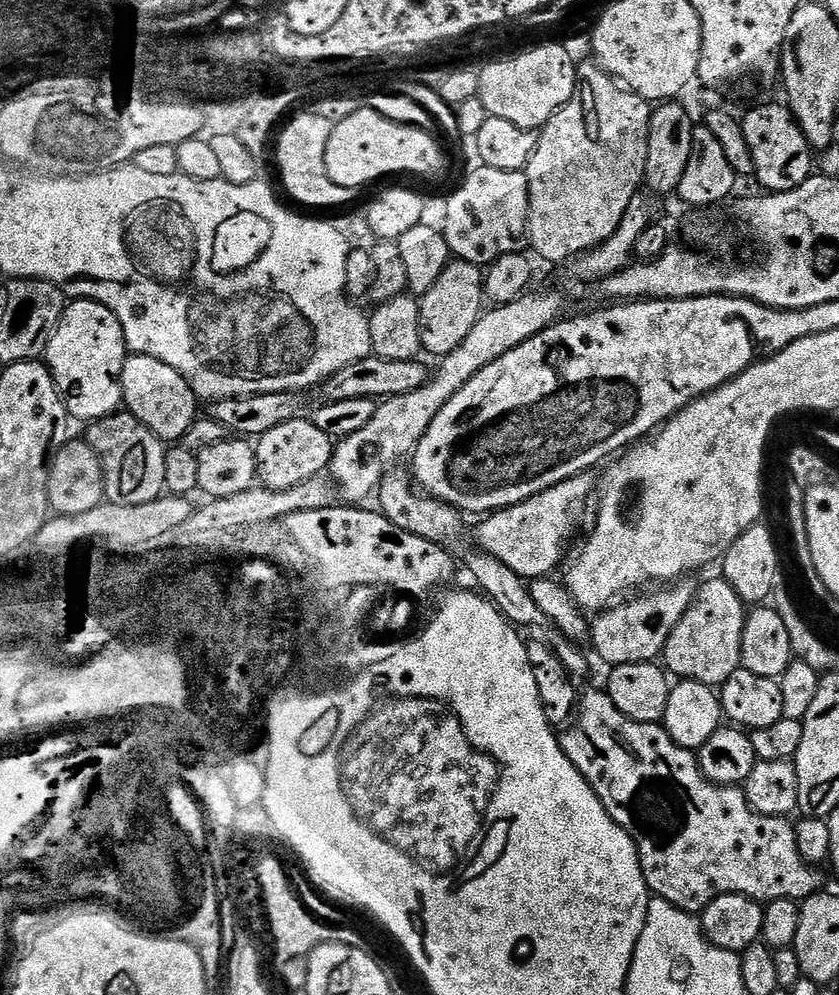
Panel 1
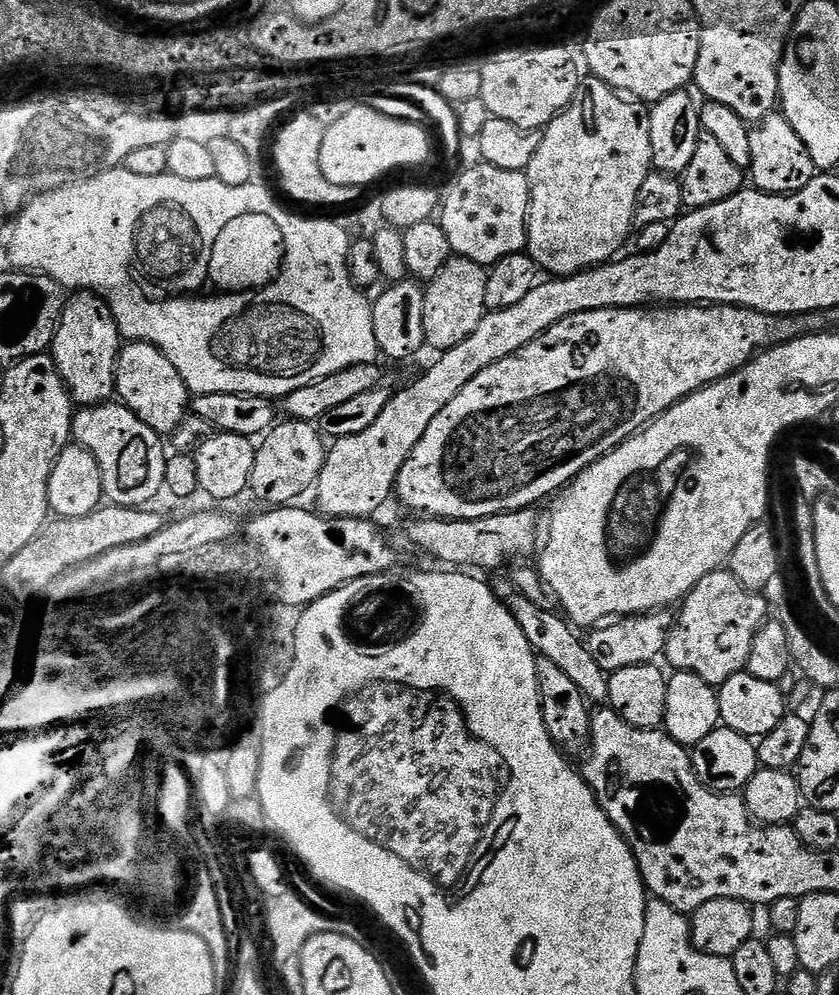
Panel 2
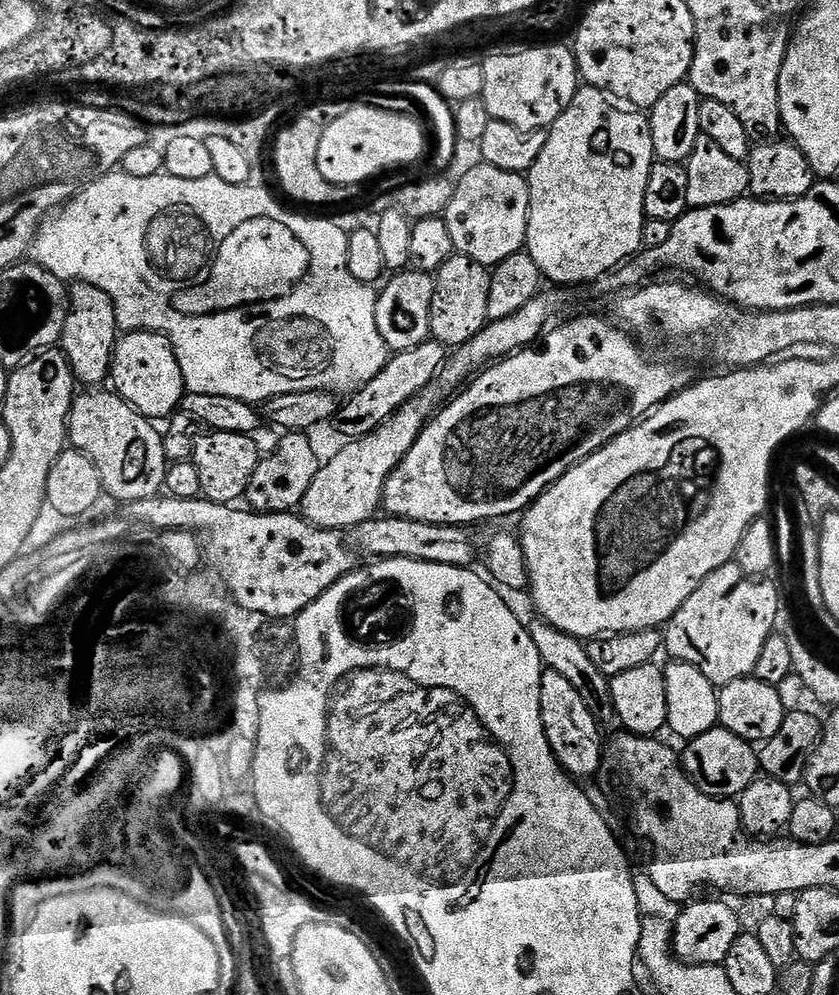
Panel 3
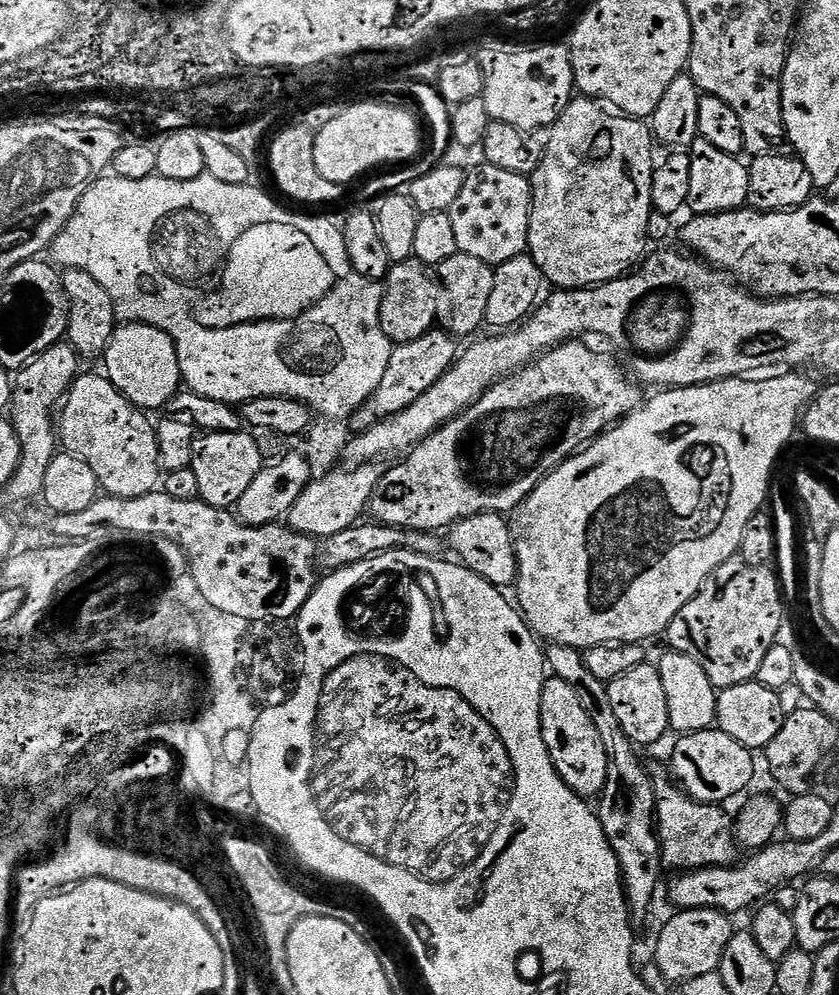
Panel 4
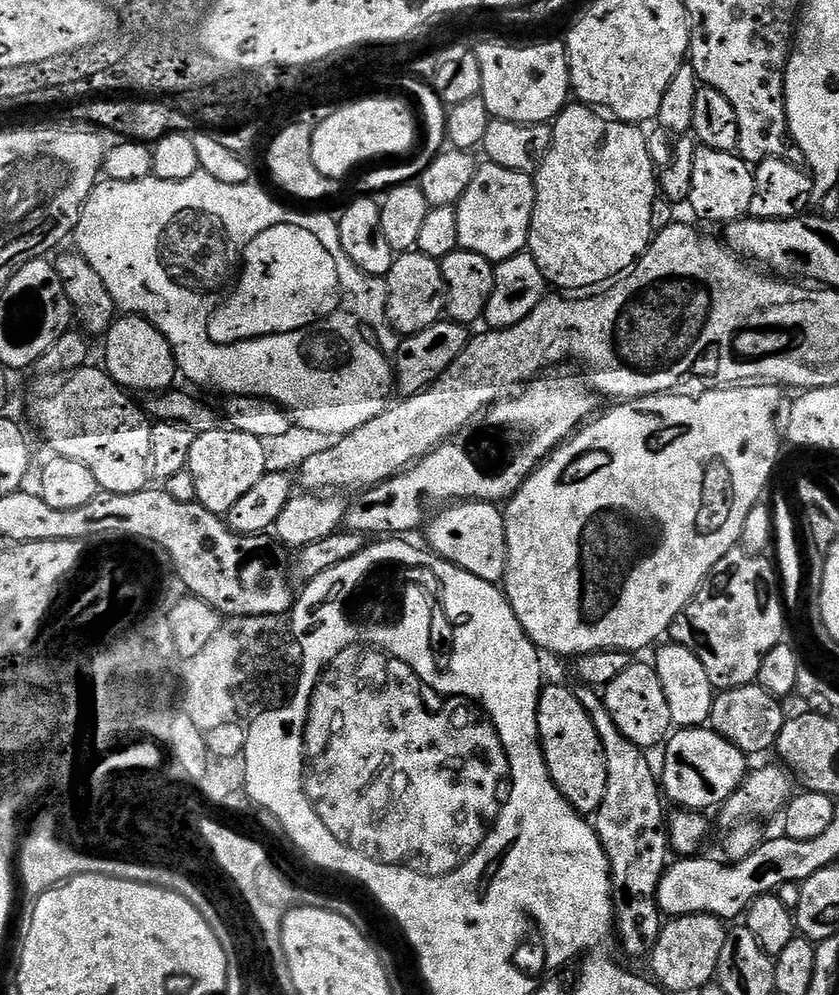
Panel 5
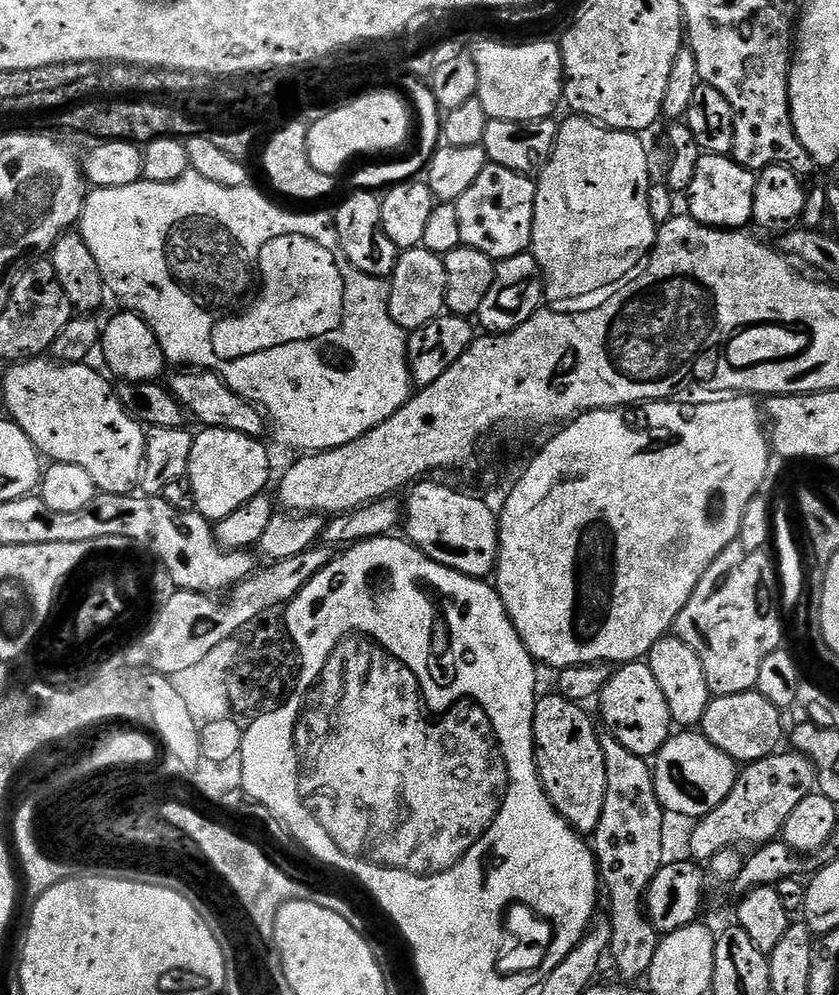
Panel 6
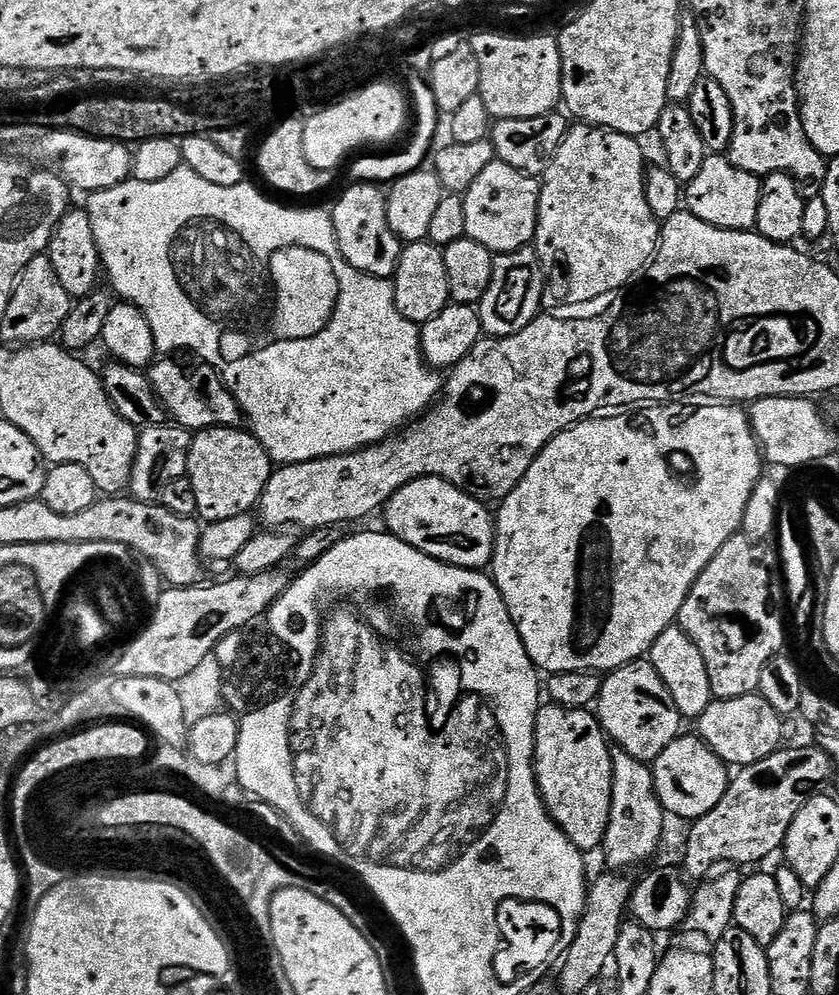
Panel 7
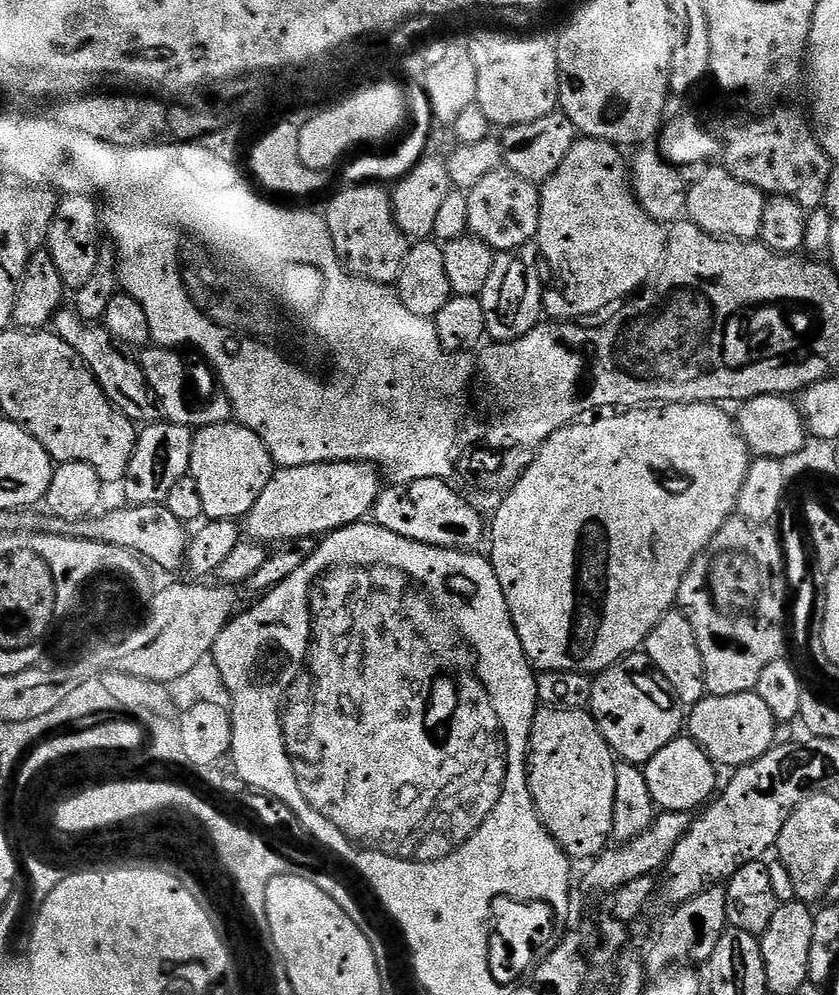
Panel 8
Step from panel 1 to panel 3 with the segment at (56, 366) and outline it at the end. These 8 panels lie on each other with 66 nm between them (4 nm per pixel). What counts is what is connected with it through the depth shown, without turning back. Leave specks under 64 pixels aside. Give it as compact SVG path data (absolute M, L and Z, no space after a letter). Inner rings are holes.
M79 282L73 283L68 290L68 317L64 332L60 336L59 347L62 349L68 365L72 368L72 375L77 381L80 380L84 386L100 386L109 379L112 371L112 354L116 351L118 329L116 327L116 311L114 302L106 290L98 290L98 286L90 286Z

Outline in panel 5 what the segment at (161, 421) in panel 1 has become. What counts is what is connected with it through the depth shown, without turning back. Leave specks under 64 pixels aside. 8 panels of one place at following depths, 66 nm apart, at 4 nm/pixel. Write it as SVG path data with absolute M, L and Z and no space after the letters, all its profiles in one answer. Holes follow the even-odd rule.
M124 314L113 320L102 343L104 343L103 367L112 377L112 381L129 393L155 394L171 389L175 385L172 383L178 380L176 359L170 342L166 342L164 335L140 316Z

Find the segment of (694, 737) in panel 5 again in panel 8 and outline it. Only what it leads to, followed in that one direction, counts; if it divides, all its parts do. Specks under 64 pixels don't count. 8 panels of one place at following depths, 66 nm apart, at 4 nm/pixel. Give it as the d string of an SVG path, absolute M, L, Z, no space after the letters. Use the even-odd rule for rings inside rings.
M681 734L662 746L662 750L658 750L658 754L654 754L654 758L643 765L643 770L646 786L650 786L652 801L657 809L666 812L695 813L695 808L703 809L718 792L717 765L704 753L702 746L695 744L687 734Z

